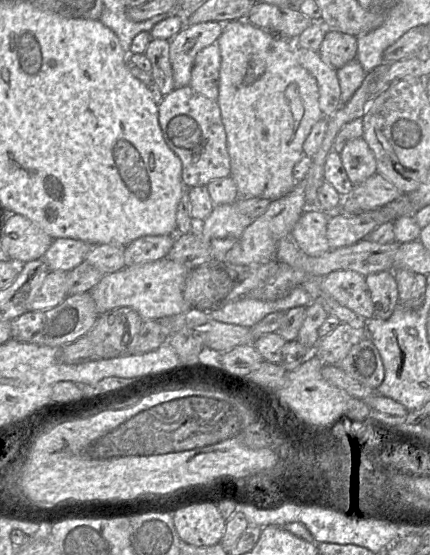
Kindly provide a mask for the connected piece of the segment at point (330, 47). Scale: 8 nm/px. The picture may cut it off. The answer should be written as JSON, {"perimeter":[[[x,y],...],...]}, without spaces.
{"perimeter":[[[328,30],[318,52],[324,61],[338,70],[356,59],[357,38],[336,30]]]}

